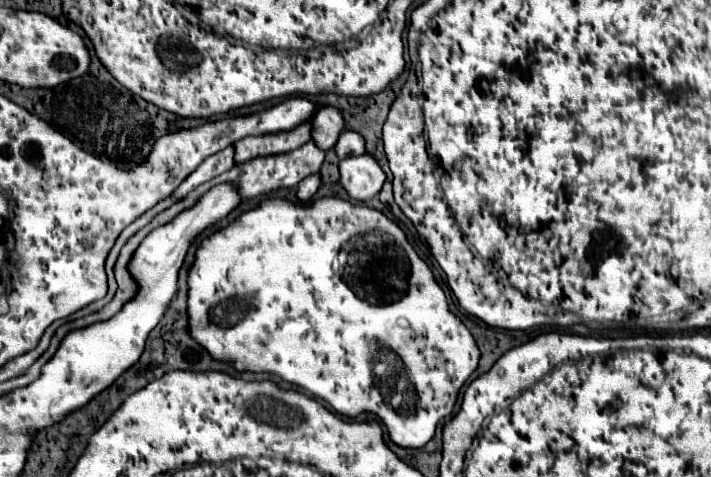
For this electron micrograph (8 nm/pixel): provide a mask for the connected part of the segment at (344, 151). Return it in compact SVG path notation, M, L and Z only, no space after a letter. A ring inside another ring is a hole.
M345 130L345 132L341 132L341 136L335 144L335 152L341 160L347 156L361 156L361 154L365 154L365 140L357 132Z

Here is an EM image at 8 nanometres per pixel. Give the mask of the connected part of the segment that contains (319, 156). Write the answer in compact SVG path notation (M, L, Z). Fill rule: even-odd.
M311 140L287 154L279 154L279 156L265 156L265 158L253 158L251 162L245 162L245 170L243 170L243 188L245 188L245 200L257 198L257 196L265 196L271 194L279 188L293 188L297 186L303 178L317 174L321 164L323 164L325 152L319 150Z

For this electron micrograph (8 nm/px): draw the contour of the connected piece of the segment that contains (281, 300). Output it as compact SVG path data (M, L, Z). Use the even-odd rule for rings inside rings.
M319 198L309 204L291 204L287 200L263 200L259 208L241 214L233 224L205 238L197 248L195 264L189 270L187 302L189 302L189 332L215 360L231 362L233 368L239 372L265 370L277 374L289 384L299 386L305 392L325 400L339 414L347 414L347 416L375 414L375 418L381 418L381 422L387 426L391 440L395 444L403 448L421 448L433 438L439 420L453 412L461 384L467 382L467 378L471 376L471 372L477 368L479 362L479 348L475 346L471 332L461 324L457 316L449 312L445 300L447 298L439 288L439 284L435 282L429 266L415 254L414 248L395 222L391 222L379 210L367 206L353 206L347 200L339 200L339 198ZM337 252L339 252L339 268L345 268L345 278L341 276L339 268L333 268L333 262L337 262ZM397 292L409 292L409 296L405 296L405 300L397 300L397 304L389 304L389 300L393 300Z

